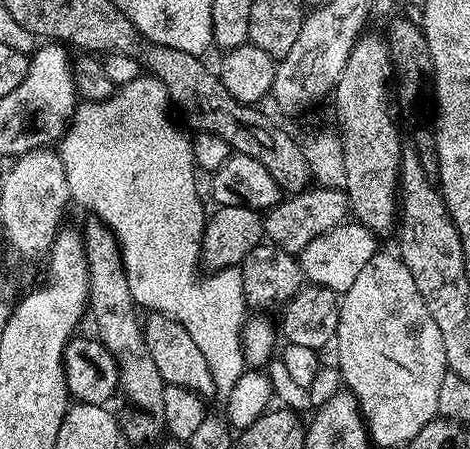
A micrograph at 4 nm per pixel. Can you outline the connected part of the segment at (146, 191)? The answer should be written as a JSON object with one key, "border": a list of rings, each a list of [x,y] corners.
{"border":[[[140,75],[120,86],[105,101],[82,100],[61,137],[59,154],[72,200],[78,201],[89,215],[102,221],[115,235],[134,306],[164,313],[185,327],[187,335],[199,346],[203,359],[207,359],[207,367],[211,367],[214,394],[228,399],[235,383],[247,372],[241,346],[241,333],[247,320],[243,275],[237,267],[218,269],[210,272],[210,277],[197,274],[197,265],[202,264],[201,240],[207,208],[197,190],[199,169],[193,160],[193,142],[188,136],[185,138],[186,130],[175,117],[173,122],[172,116],[164,83],[158,77]]]}

